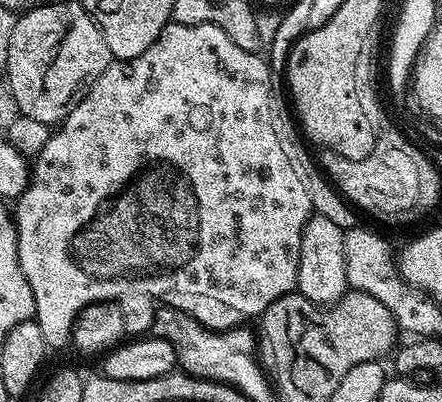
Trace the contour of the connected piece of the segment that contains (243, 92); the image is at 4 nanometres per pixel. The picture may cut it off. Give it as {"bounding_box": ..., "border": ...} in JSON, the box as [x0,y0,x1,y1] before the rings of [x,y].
{"bounding_box":[16,21,312,350],"border":[[[174,21],[166,25],[164,31],[160,31],[156,43],[152,43],[152,47],[148,47],[148,51],[144,51],[144,55],[136,55],[136,59],[128,59],[127,61],[117,59],[111,61],[104,73],[92,83],[90,90],[86,93],[86,97],[80,99],[75,109],[51,132],[50,138],[44,144],[43,149],[33,158],[32,176],[28,187],[16,201],[20,267],[24,271],[24,279],[28,279],[28,287],[32,287],[34,320],[37,321],[40,331],[44,331],[44,339],[51,350],[62,349],[65,345],[69,346],[74,331],[74,320],[78,318],[78,313],[84,311],[84,307],[98,305],[101,301],[122,303],[125,302],[125,297],[162,297],[165,293],[199,293],[202,297],[211,297],[212,300],[219,301],[222,305],[227,305],[234,313],[243,313],[246,317],[258,319],[261,318],[266,308],[272,303],[276,303],[276,299],[280,299],[284,295],[297,290],[300,239],[306,226],[306,220],[312,216],[312,206],[308,191],[304,187],[301,175],[298,173],[298,166],[292,160],[292,157],[290,161],[285,147],[282,146],[281,139],[278,138],[278,129],[274,126],[274,109],[270,106],[270,79],[272,79],[272,72],[269,60],[263,54],[261,57],[260,54],[261,52],[258,51],[244,51],[244,47],[236,47],[236,43],[232,43],[232,39],[228,39],[228,35],[224,35],[224,31],[220,31],[220,27],[215,25],[185,25],[179,21]]]}

